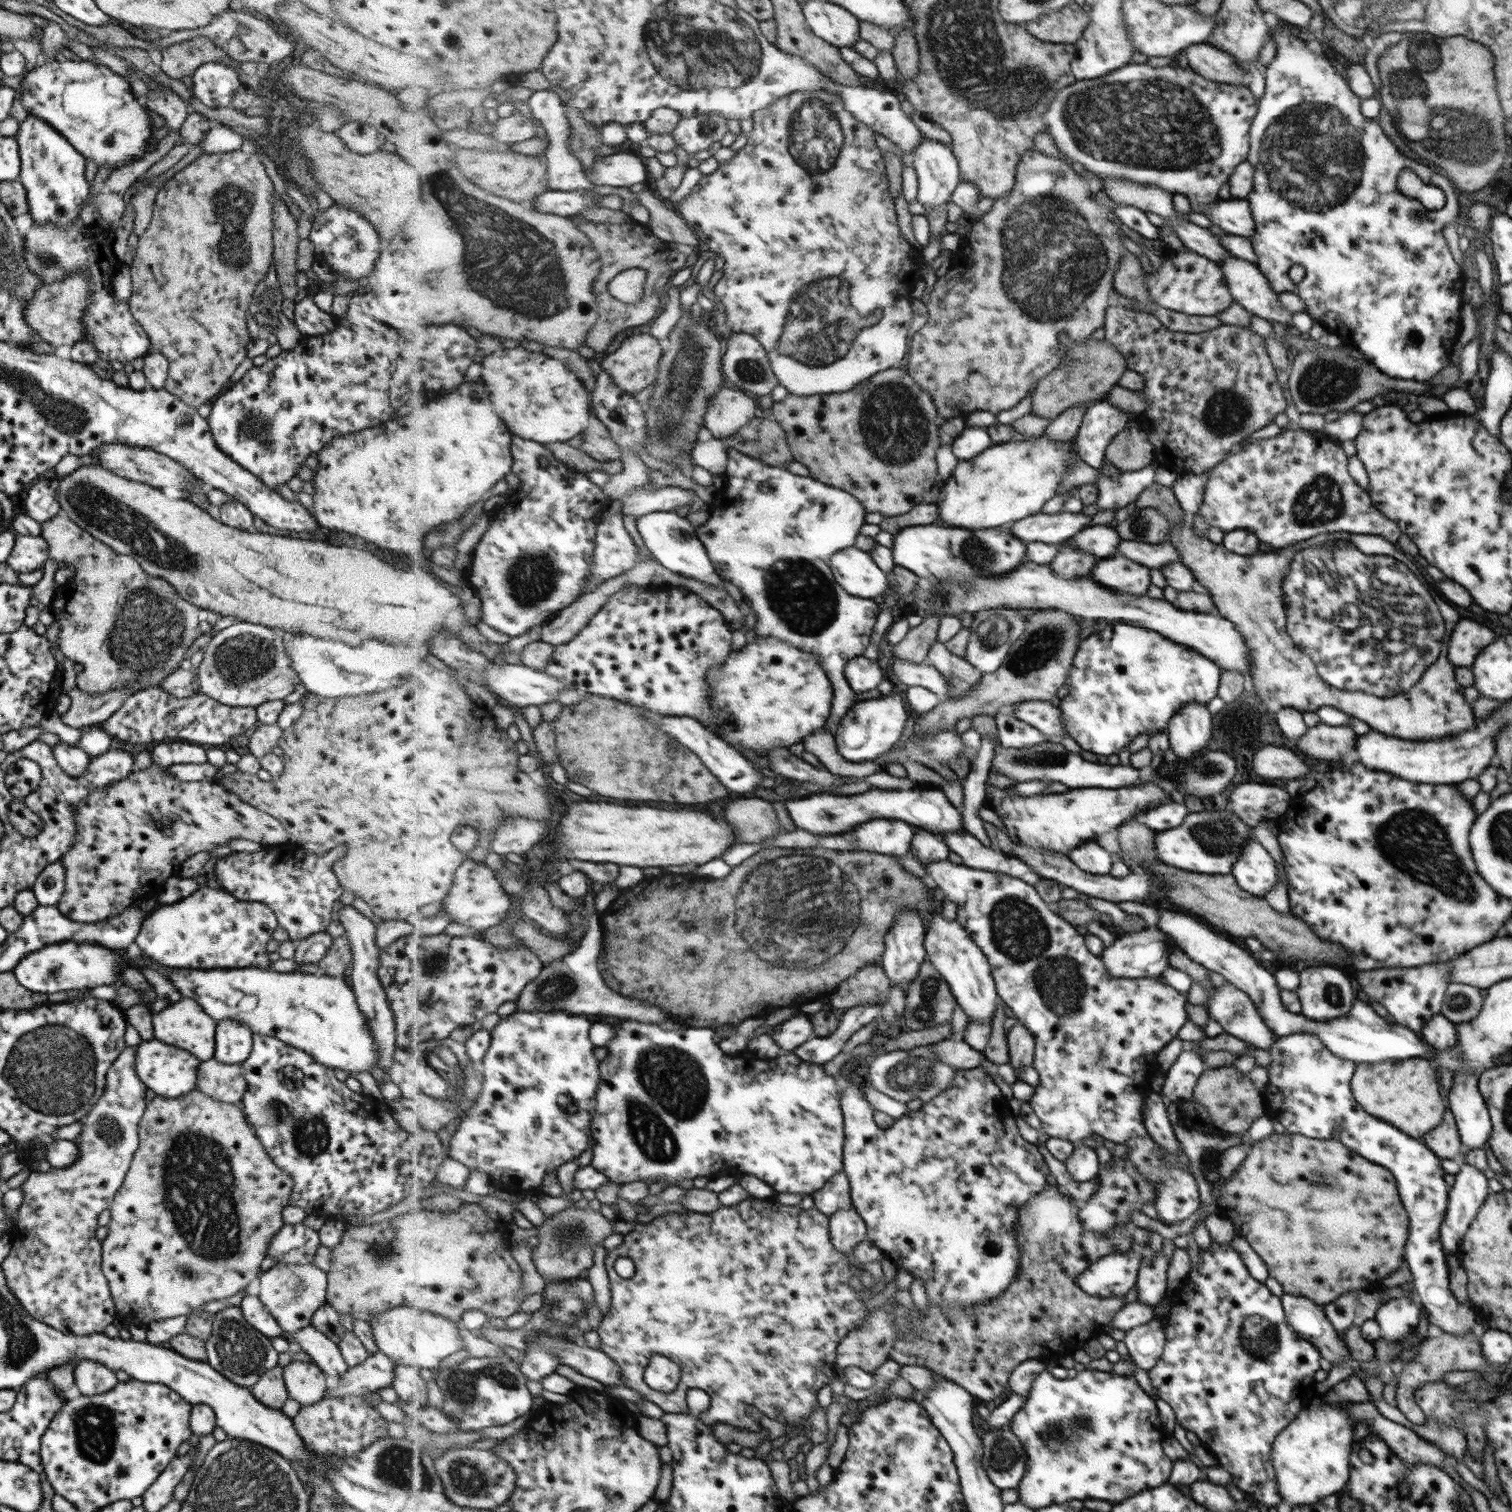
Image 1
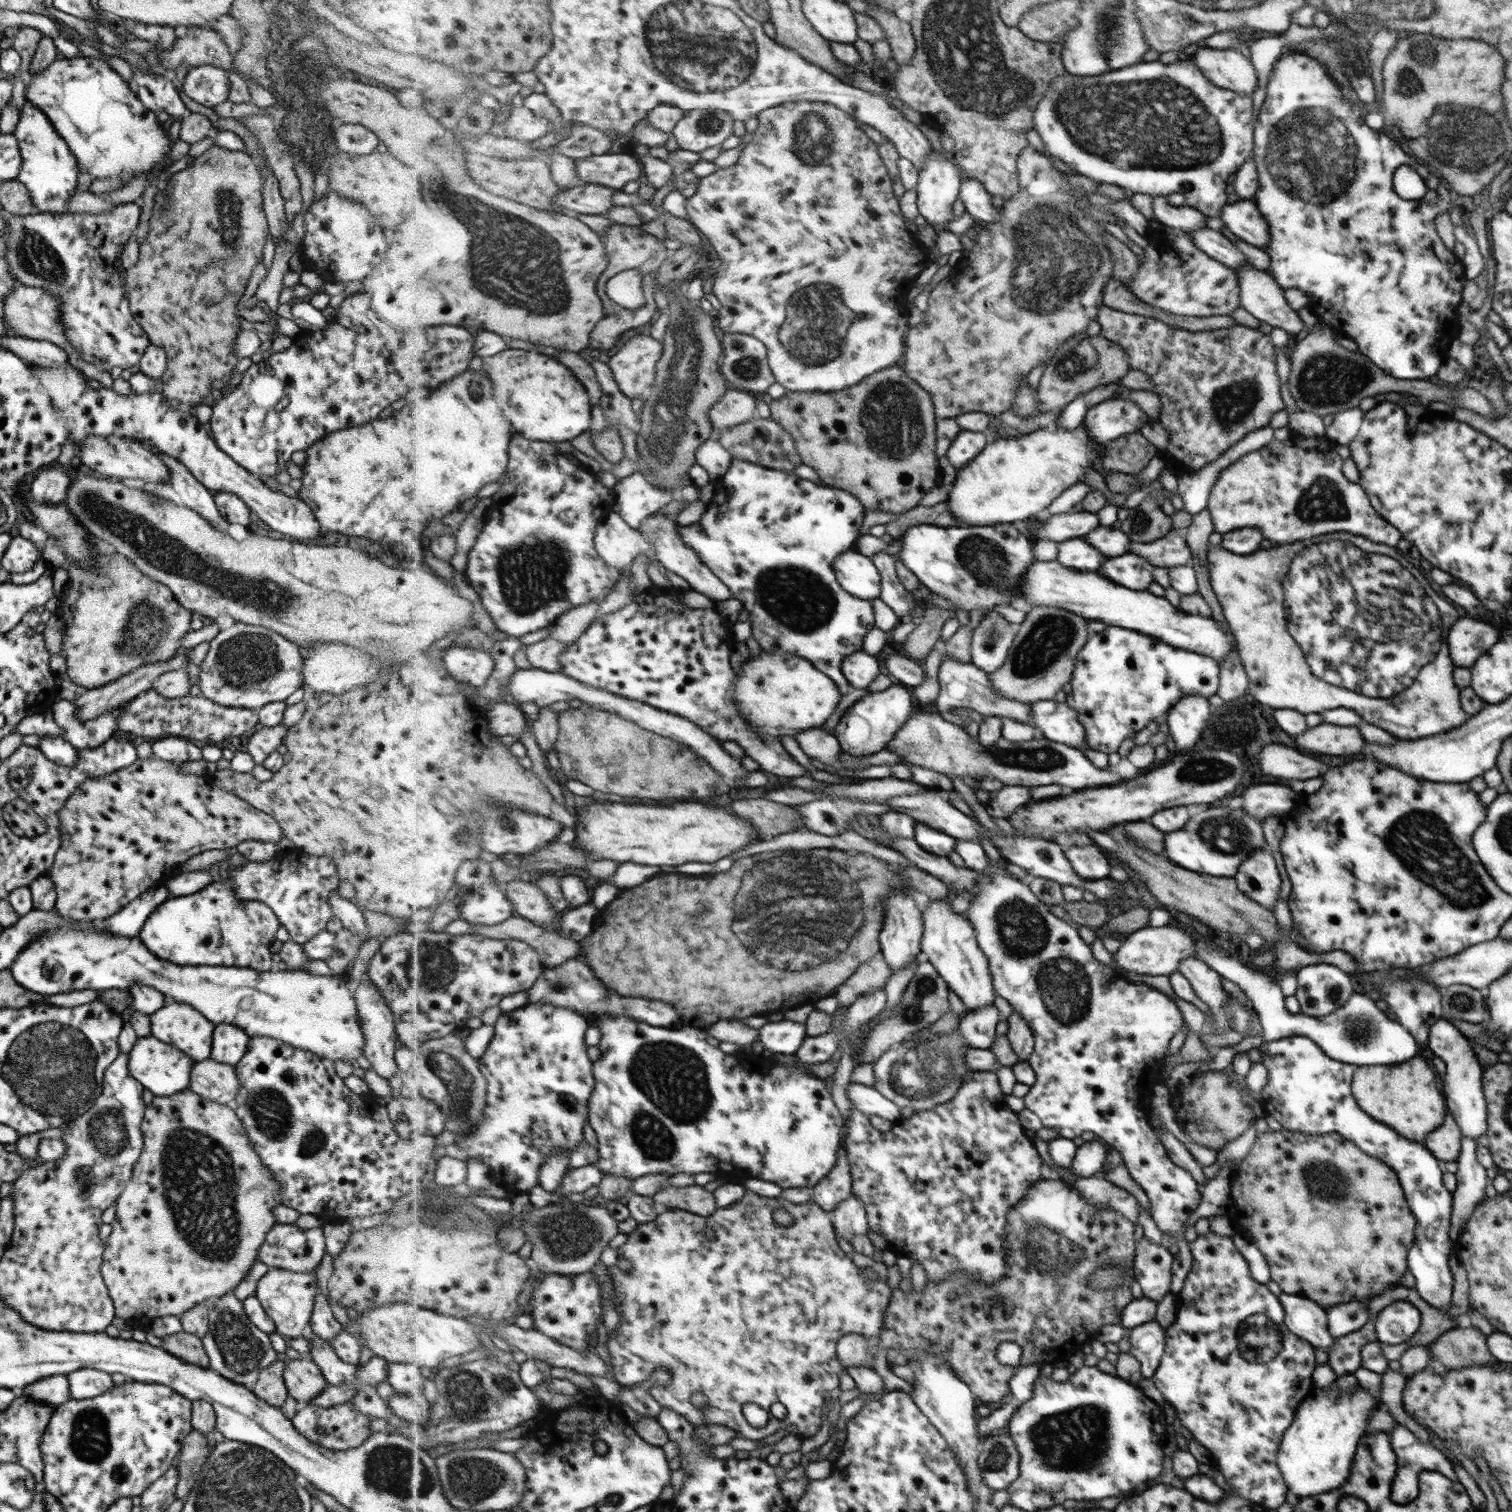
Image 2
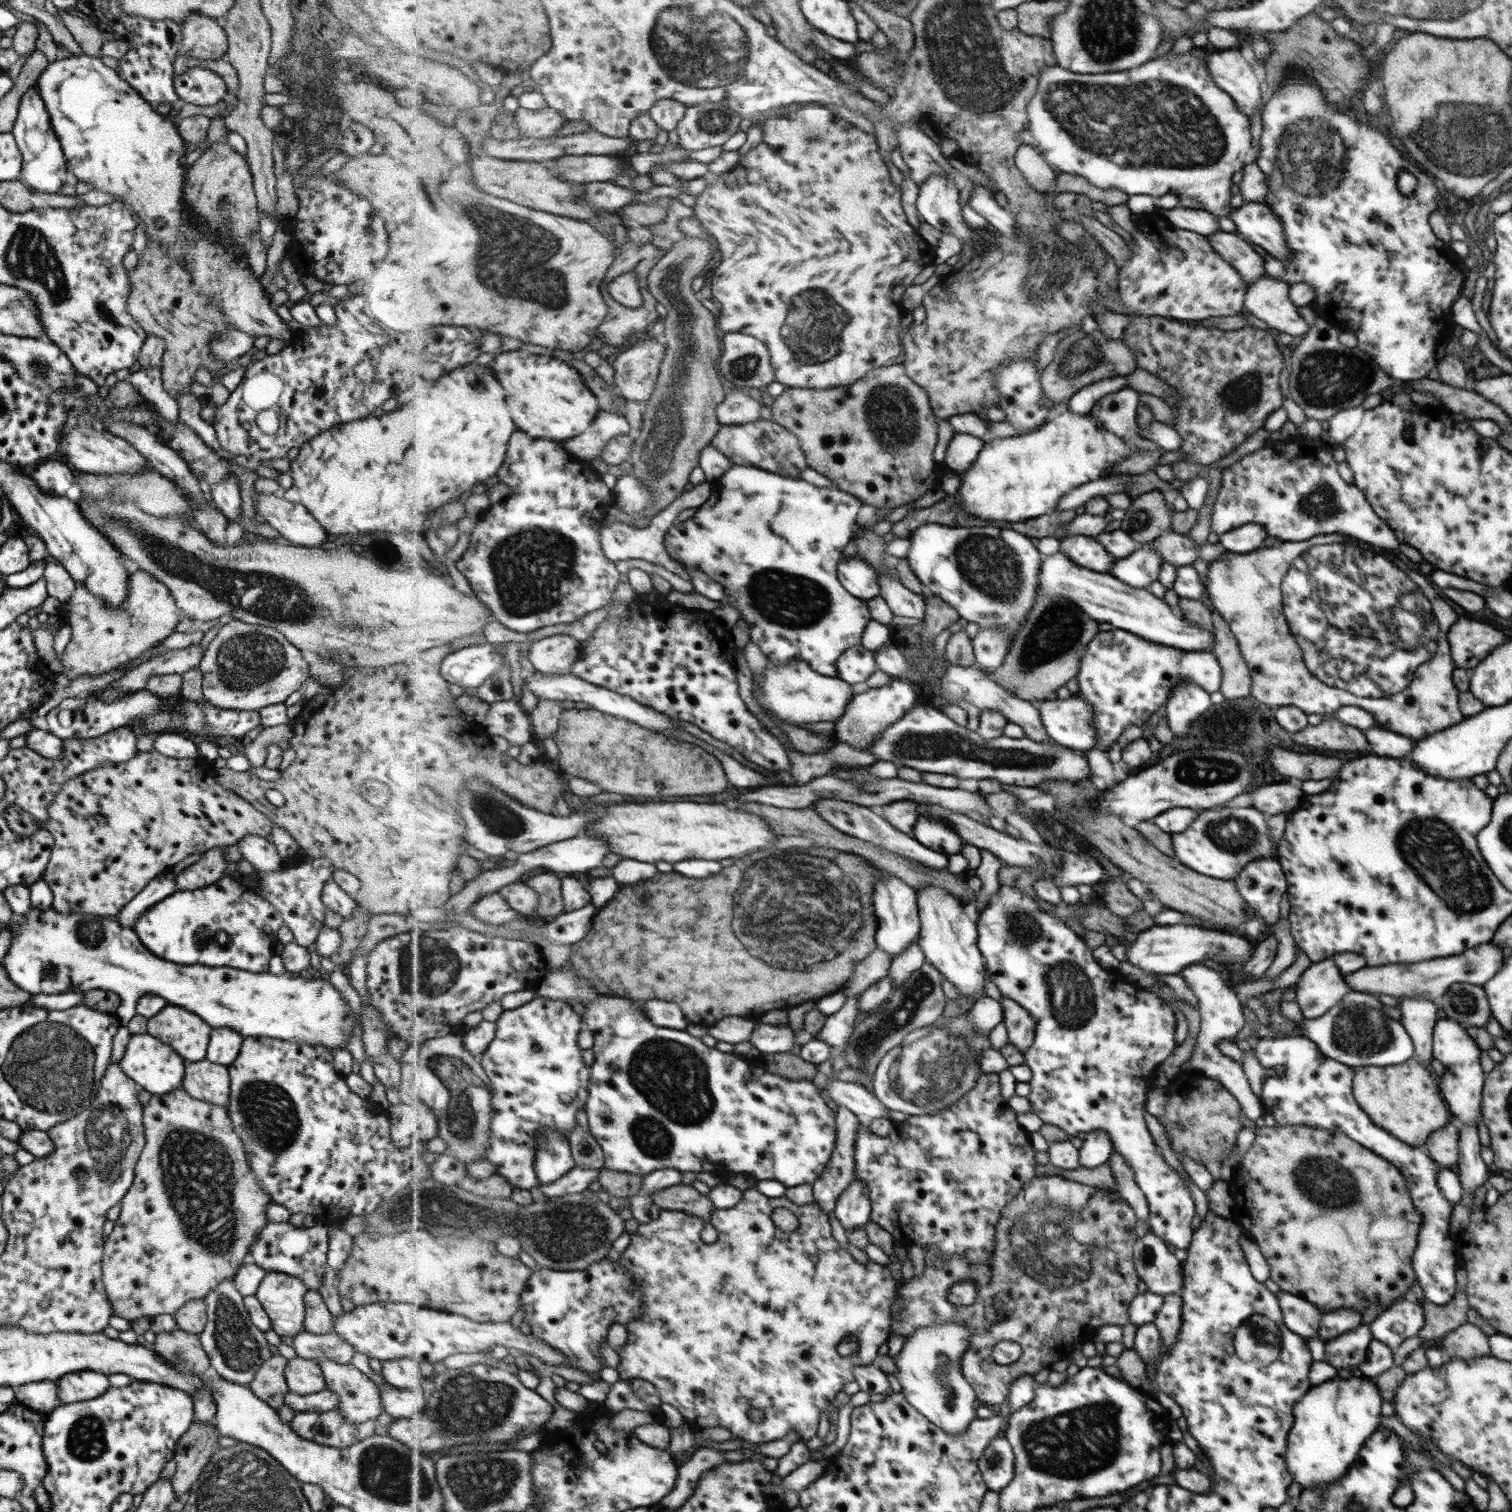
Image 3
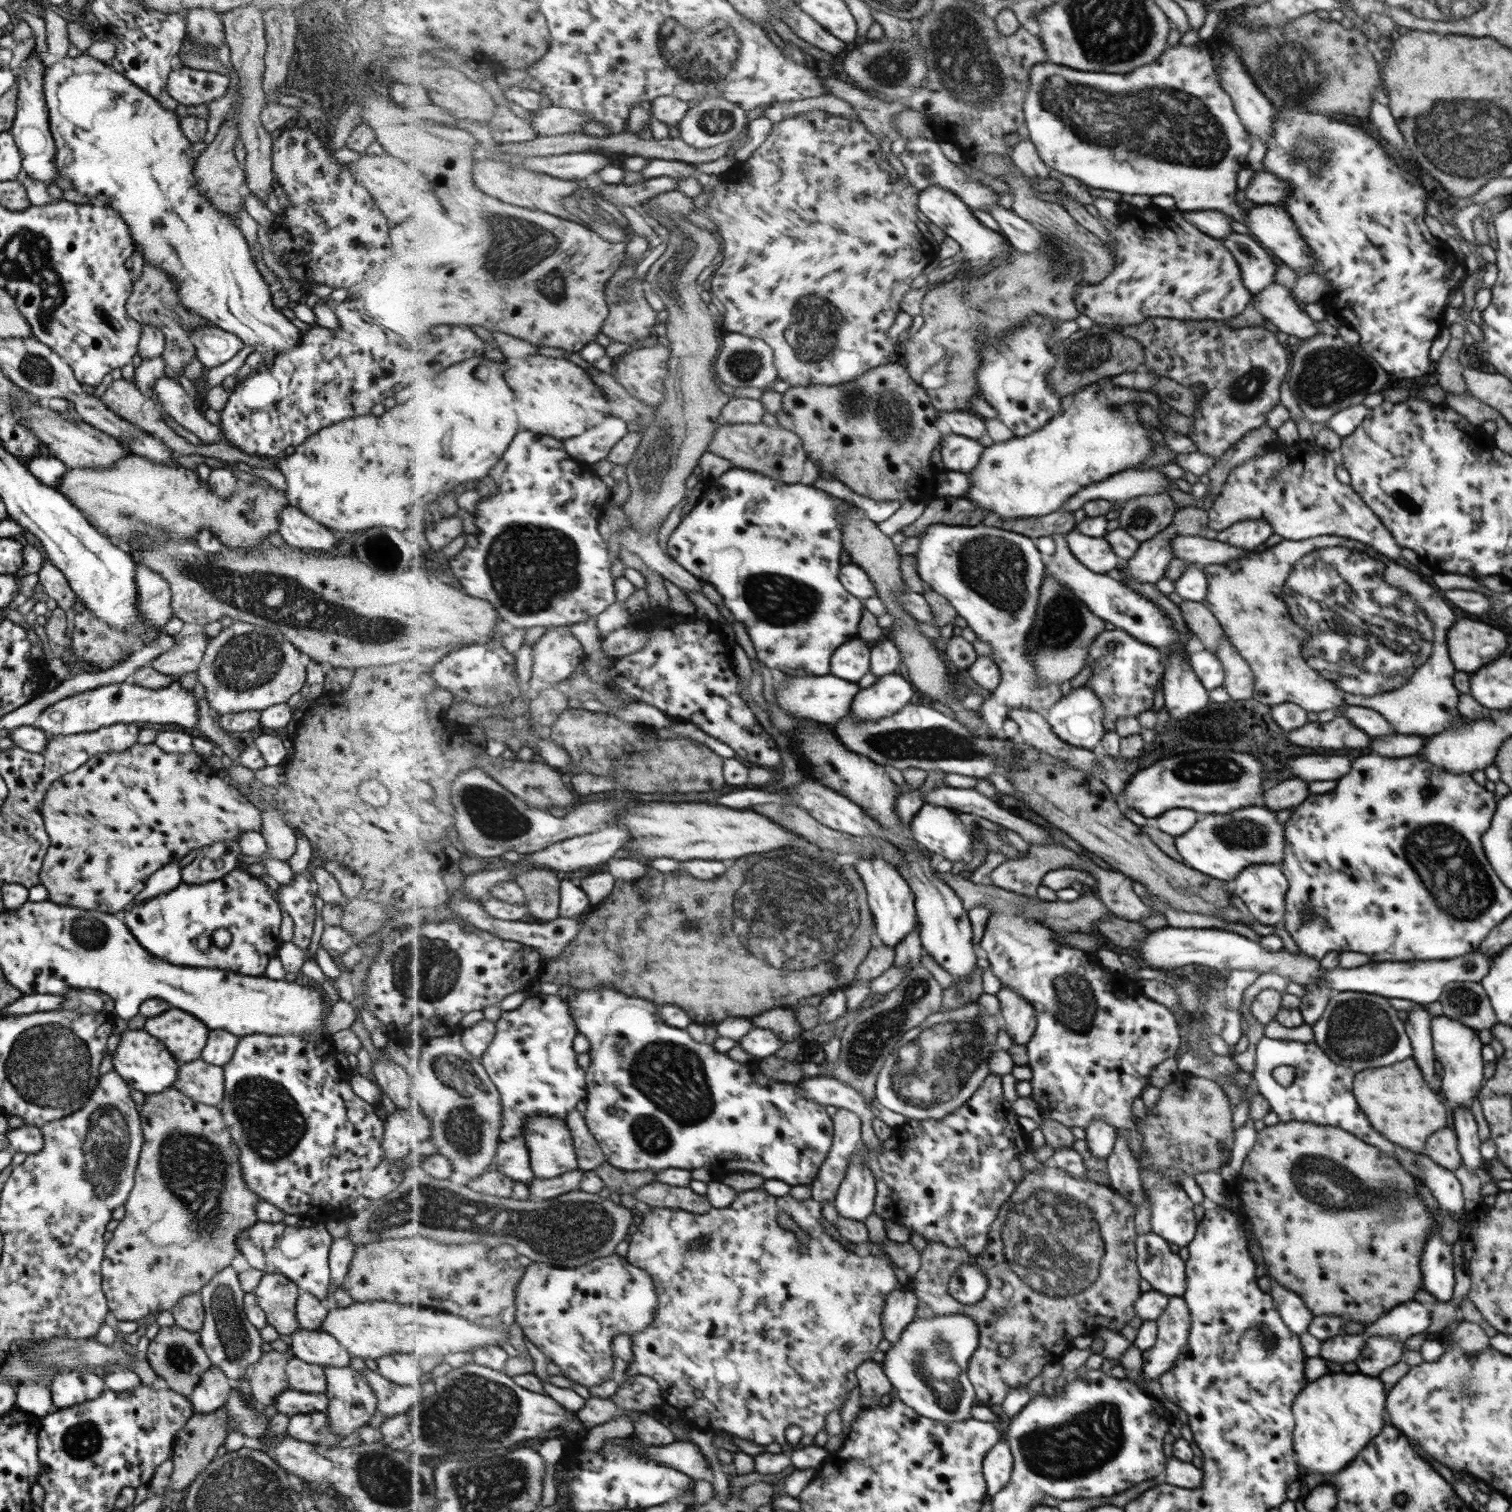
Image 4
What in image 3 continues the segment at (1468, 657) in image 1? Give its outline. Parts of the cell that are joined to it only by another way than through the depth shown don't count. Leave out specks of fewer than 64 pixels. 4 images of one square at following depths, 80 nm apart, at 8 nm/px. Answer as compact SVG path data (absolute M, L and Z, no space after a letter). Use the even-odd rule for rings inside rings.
M1461 618L1447 634L1451 640L1451 656L1459 668L1471 670L1478 667L1492 651L1503 642L1503 634L1487 624Z

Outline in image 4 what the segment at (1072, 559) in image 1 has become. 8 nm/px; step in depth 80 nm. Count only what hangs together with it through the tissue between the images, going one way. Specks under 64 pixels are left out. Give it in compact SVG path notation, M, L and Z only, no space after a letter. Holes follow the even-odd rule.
M1073 531L1065 537L1077 559L1091 569L1091 572L1108 574L1119 567L1120 560L1113 554L1105 537L1088 537L1077 531Z

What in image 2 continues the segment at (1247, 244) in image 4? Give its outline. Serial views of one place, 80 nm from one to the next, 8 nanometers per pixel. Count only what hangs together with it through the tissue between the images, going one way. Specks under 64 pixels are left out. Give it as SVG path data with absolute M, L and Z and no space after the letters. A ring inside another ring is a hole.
M1205 227L1190 230L1186 233L1201 252L1224 264L1227 268L1239 271L1242 266L1249 263L1247 257L1239 248L1236 248L1234 243L1228 240L1220 231Z

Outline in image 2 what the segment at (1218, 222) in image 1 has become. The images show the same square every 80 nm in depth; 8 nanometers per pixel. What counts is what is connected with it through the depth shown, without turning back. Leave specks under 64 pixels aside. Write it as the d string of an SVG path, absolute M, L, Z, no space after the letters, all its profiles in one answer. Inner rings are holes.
M1238 200L1233 204L1227 204L1217 216L1224 226L1237 238L1247 244L1263 249L1268 248L1270 236L1268 224L1259 213L1258 206L1253 200Z

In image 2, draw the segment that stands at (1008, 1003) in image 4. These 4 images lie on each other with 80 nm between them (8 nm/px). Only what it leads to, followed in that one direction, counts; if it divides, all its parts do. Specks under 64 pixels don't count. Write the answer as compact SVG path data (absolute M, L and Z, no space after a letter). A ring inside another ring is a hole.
M1013 1008L1011 1015L1007 1018L1008 1032L1006 1038L1010 1041L1019 1061L1027 1061L1035 1052L1036 1040L1033 1029L1021 1013Z

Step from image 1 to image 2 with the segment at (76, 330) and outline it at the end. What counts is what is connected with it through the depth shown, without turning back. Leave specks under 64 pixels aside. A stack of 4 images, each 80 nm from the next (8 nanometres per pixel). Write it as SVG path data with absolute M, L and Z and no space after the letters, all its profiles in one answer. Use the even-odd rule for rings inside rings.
M17 286L13 287L12 291L7 293L2 300L2 317L6 326L10 328L9 332L12 330L13 335L33 340L46 340L65 350L68 340L64 335L62 324L60 324L59 305L58 296L52 296L43 288Z

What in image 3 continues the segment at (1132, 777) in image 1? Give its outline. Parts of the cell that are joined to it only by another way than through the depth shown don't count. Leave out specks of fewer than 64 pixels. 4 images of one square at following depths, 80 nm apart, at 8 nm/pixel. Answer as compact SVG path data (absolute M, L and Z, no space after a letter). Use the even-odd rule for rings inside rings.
M916 706L897 722L888 726L869 748L879 761L893 763L897 768L910 767L923 773L948 774L957 778L994 778L1005 784L1036 786L1045 781L1093 779L1085 757L1078 751L1059 744L1037 742L1030 738L999 738L985 740L978 730L969 730L951 720L937 708Z

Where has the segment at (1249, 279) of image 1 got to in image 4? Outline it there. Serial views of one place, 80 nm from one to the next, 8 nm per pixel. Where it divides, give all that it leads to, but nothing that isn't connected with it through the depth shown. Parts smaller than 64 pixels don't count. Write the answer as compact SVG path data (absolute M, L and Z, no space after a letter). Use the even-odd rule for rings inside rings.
M1275 282L1267 285L1263 291L1253 294L1250 303L1253 303L1254 309L1276 326L1278 331L1297 336L1298 339L1311 338L1317 334L1316 320L1297 307L1289 290L1283 285Z

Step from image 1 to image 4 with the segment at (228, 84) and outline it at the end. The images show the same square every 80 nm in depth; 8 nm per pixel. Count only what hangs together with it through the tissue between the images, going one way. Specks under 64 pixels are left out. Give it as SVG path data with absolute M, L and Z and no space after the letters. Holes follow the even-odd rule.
M180 67L168 72L164 92L167 103L195 105L223 96L229 77L213 71Z

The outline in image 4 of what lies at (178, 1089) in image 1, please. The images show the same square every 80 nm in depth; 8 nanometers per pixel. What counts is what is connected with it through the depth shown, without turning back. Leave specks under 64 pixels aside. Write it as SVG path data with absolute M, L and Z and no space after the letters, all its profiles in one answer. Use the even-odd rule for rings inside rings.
M126 1029L120 1034L119 1042L112 1054L112 1071L139 1092L153 1094L172 1086L178 1072L179 1062L164 1047L164 1044L142 1029Z

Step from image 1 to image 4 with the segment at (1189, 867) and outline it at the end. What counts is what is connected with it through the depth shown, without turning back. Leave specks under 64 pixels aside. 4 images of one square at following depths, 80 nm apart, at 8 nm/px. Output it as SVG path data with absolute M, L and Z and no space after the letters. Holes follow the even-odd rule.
M1251 806L1219 816L1219 826L1213 826L1211 814L1199 818L1187 832L1174 837L1174 845L1183 864L1211 878L1231 882L1250 865L1279 866L1285 858L1285 828L1275 820L1275 812Z

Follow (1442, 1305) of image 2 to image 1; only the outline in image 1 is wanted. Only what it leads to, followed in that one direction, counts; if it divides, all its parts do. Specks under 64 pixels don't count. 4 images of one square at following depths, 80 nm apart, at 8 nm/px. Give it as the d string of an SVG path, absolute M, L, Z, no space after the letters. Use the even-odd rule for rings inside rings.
M1296 1032L1277 1037L1266 1051L1269 1053L1270 1062L1266 1066L1267 1082L1261 1089L1262 1101L1266 1108L1264 1116L1279 1122L1289 1134L1299 1134L1317 1140L1329 1140L1337 1134L1339 1140L1353 1152L1373 1164L1390 1170L1394 1176L1399 1200L1408 1216L1405 1262L1412 1274L1412 1290L1417 1298L1417 1303L1427 1312L1428 1322L1439 1327L1443 1333L1459 1336L1471 1331L1476 1323L1475 1314L1477 1312L1468 1301L1459 1304L1447 1288L1447 1266L1445 1266L1445 1254L1443 1254L1439 1228L1446 1214L1447 1192L1450 1190L1449 1186L1445 1186L1445 1182L1443 1182L1443 1170L1439 1166L1438 1156L1435 1156L1429 1146L1425 1146L1421 1140L1417 1142L1417 1140L1413 1140L1413 1137L1409 1138L1403 1132L1399 1132L1397 1128L1393 1128L1391 1124L1381 1122L1373 1116L1367 1116L1359 1108L1358 1102L1354 1100L1353 1093L1350 1091L1350 1079L1353 1078L1353 1072L1357 1065L1350 1060L1333 1056L1333 1053L1321 1044L1314 1034Z

